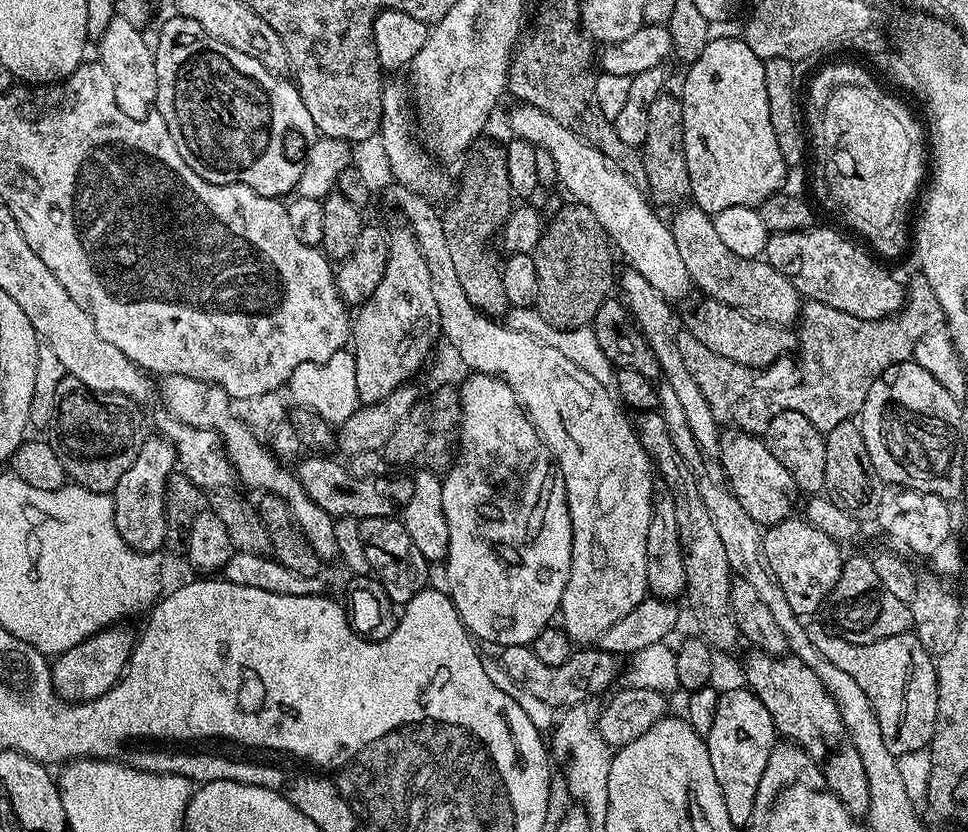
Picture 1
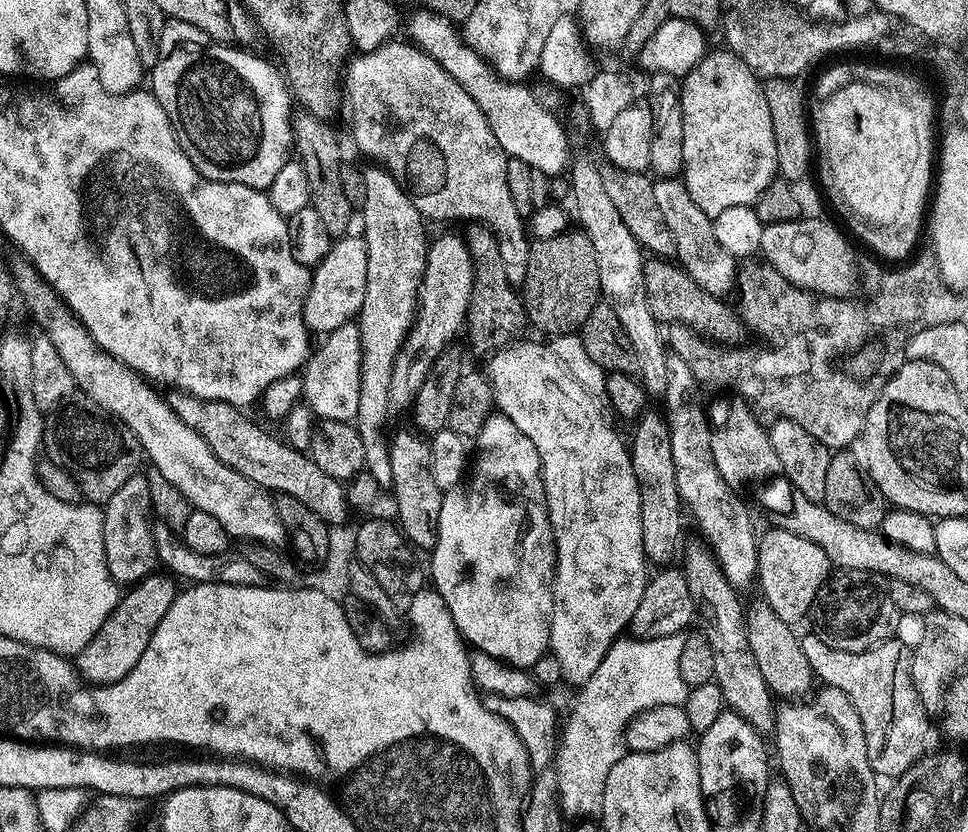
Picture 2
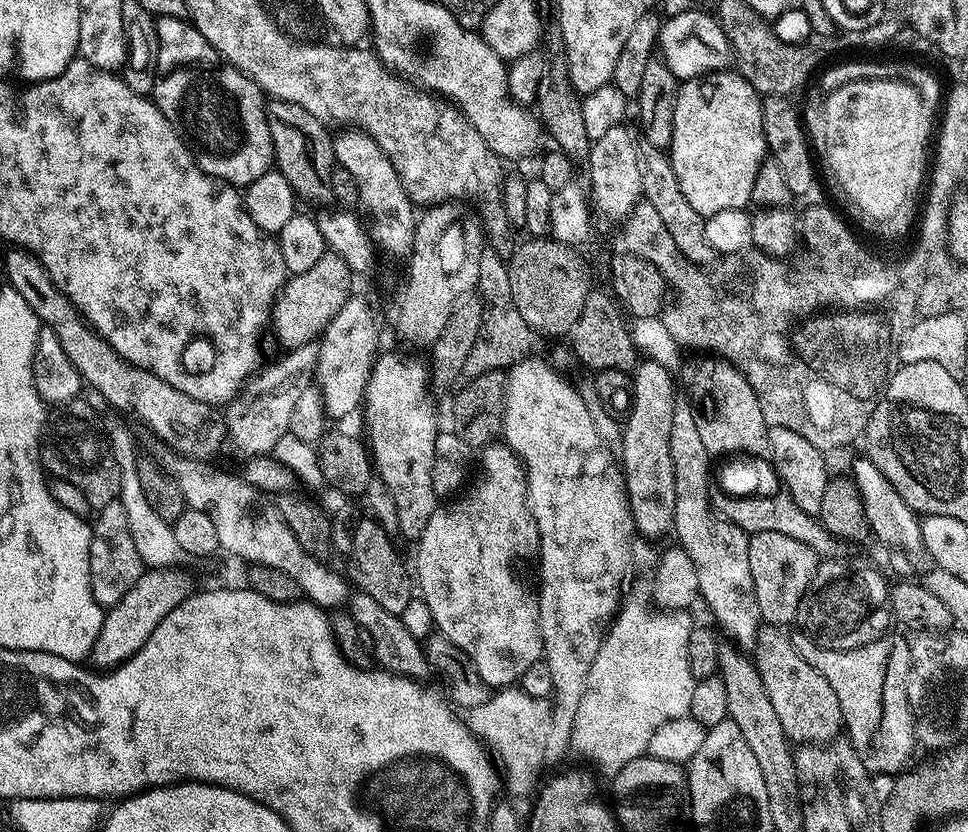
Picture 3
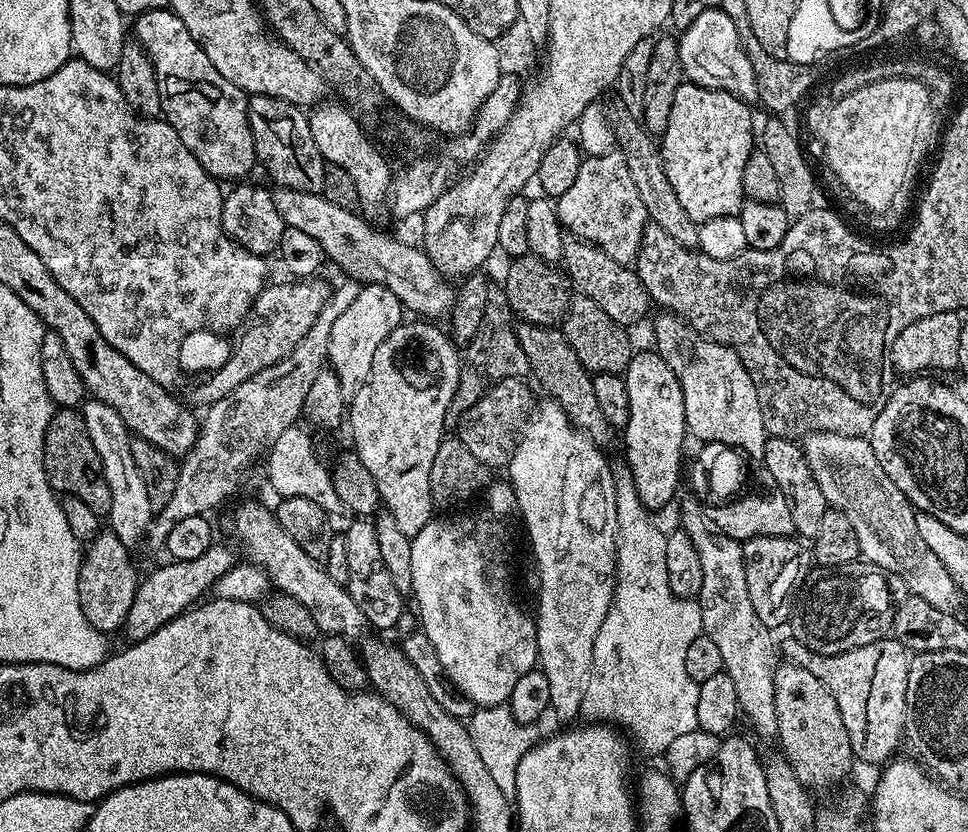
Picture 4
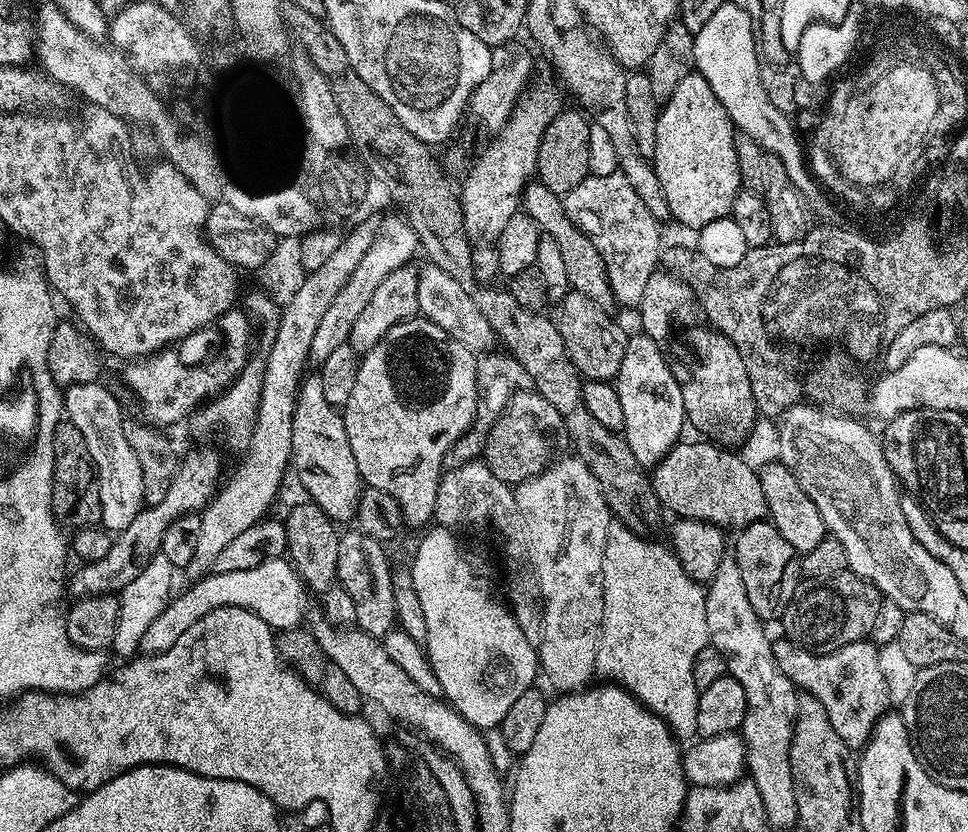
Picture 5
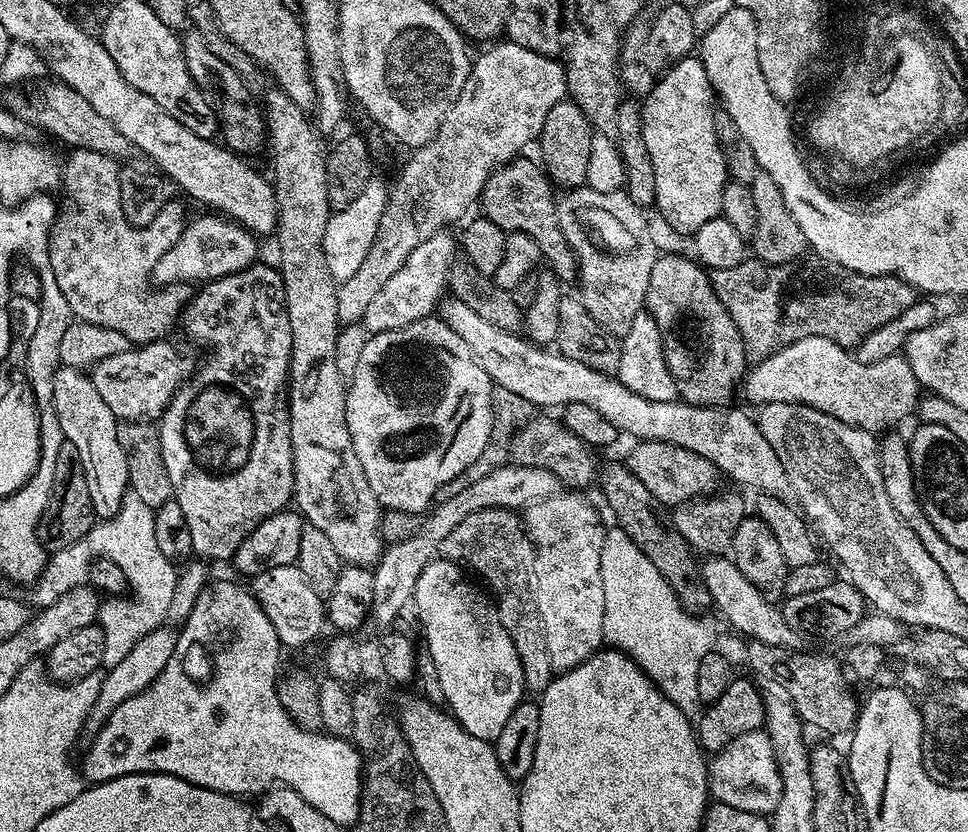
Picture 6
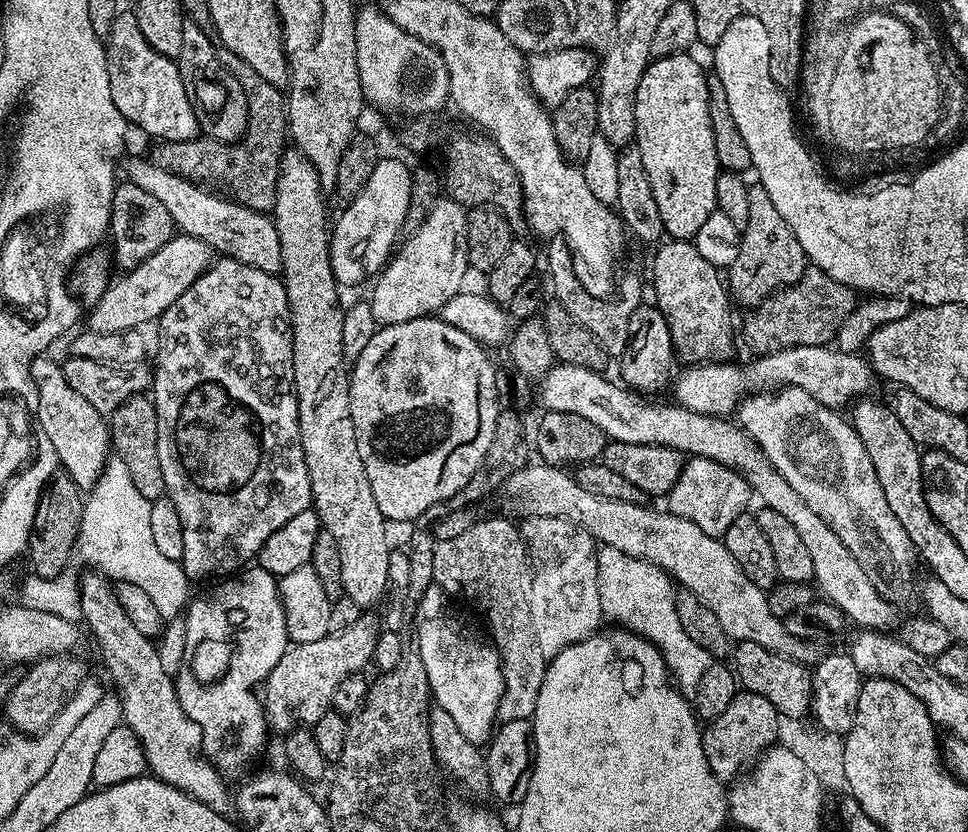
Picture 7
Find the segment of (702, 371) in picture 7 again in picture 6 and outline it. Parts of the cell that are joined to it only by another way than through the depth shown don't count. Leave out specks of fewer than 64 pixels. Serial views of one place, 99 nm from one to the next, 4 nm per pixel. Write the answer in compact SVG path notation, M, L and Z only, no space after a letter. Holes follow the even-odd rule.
M808 335L806 338L795 340L794 343L783 345L770 358L753 363L742 381L742 396L743 392L745 398L756 404L755 406L770 403L804 404L830 414L840 422L866 429L873 434L897 427L898 422L917 411L920 401L919 382L903 355L887 356L876 363L862 363L858 362L849 349L844 349L832 339L818 335Z

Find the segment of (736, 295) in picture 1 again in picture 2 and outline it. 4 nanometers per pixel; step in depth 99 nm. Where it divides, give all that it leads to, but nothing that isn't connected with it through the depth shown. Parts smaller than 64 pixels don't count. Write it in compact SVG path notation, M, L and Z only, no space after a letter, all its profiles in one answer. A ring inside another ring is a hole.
M660 178L652 185L654 198L658 201L658 211L662 213L662 222L670 226L670 234L674 234L674 246L676 247L675 259L685 274L694 278L702 290L710 294L724 298L727 292L733 291L738 280L737 257L732 256L722 246L718 246L718 238L714 238L712 229L713 217L702 214L702 209L694 203L694 198L686 190L683 179Z

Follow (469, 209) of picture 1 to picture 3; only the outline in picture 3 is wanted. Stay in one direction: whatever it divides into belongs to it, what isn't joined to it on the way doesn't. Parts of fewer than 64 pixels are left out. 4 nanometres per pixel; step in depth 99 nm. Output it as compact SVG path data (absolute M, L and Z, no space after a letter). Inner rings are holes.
M491 246L481 247L478 252L476 292L480 303L484 306L484 313L478 342L474 342L474 350L466 354L464 376L468 378L511 368L531 353L528 351L532 348L532 338L534 338L534 332L514 306L513 295L510 294L510 274L505 257Z

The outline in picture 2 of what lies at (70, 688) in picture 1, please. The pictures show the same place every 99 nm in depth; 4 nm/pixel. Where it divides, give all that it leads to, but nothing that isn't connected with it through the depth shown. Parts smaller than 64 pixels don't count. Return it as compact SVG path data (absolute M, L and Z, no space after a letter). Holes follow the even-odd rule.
M153 574L137 580L121 595L114 610L102 622L98 634L86 642L86 646L74 657L74 667L81 677L84 676L89 685L107 686L126 678L134 666L138 666L138 658L142 658L146 646L150 646L150 638L158 626L158 622L170 610L178 595L177 581L171 575Z

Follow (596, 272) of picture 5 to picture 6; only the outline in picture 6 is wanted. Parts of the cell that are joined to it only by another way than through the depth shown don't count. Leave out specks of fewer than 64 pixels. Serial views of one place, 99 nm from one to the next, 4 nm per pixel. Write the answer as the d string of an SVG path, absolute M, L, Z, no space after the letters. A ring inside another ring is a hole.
M513 158L501 164L490 174L483 190L480 192L479 207L484 207L483 215L494 222L504 233L525 232L538 242L538 250L543 263L547 265L565 285L575 285L578 280L578 257L564 239L560 229L560 219L556 213L557 197L543 167L535 159Z

